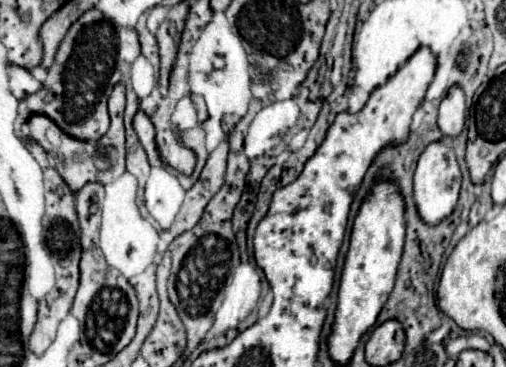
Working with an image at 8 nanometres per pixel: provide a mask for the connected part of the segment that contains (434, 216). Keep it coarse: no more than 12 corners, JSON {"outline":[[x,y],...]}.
{"outline":[[442,140],[414,174],[414,200],[430,226],[458,204],[460,168]]}

